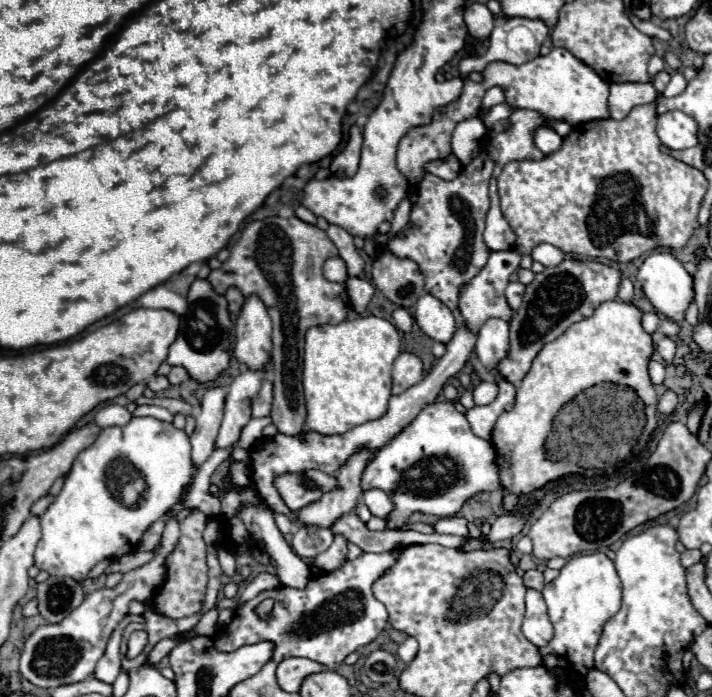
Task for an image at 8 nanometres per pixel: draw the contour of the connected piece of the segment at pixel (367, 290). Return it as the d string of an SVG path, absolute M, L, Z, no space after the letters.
M346 280L346 292L352 304L354 312L364 312L372 294L374 294L374 286L372 282L364 282L364 280Z

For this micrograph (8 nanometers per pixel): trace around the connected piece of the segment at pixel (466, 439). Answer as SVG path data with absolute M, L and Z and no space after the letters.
M434 402L404 432L380 448L364 470L362 488L380 488L386 492L394 504L394 510L386 516L386 528L402 528L414 512L434 514L438 518L454 516L474 494L498 490L498 470L496 448L472 432L466 416L456 410L454 402Z

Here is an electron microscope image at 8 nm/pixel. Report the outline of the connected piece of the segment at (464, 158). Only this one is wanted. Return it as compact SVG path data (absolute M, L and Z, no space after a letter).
M480 116L464 120L456 126L452 134L452 152L462 164L468 164L478 154L484 136L488 136L488 130Z

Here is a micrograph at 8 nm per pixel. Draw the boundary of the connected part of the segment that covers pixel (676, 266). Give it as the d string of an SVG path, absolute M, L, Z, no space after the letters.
M670 250L652 252L650 256L646 256L646 260L642 262L636 278L642 284L642 290L644 290L646 298L654 304L658 314L664 314L666 318L672 318L676 322L680 322L684 318L684 310L688 308L690 300L694 298L692 276L684 270L682 262Z

